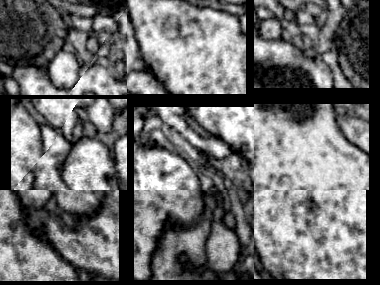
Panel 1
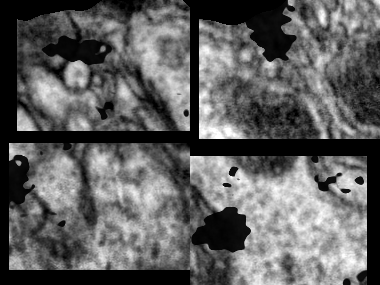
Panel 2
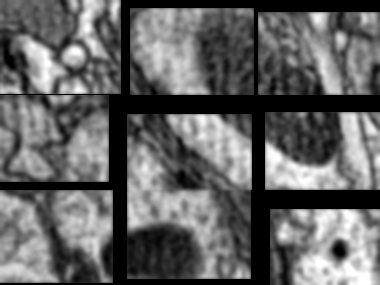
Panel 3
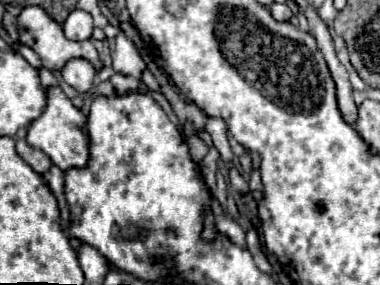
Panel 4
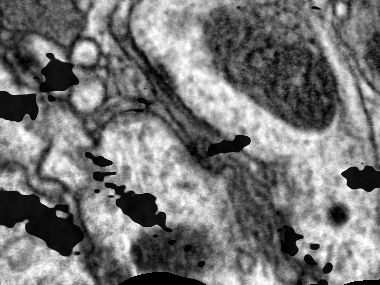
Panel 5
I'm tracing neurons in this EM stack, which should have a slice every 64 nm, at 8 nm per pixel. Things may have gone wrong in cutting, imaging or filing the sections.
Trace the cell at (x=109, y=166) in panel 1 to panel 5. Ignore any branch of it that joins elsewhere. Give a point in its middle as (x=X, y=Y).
(x=63, y=162)

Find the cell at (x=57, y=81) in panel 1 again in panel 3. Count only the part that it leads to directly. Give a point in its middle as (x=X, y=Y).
(x=75, y=56)

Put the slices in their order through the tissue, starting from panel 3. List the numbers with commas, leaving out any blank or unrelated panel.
3, 5, 4, 2, 1

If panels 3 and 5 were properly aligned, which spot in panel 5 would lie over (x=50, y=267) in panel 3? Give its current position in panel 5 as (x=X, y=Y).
(x=83, y=265)

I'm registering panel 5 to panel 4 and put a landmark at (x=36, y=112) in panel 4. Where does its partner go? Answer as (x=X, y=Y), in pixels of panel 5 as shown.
(x=47, y=143)

